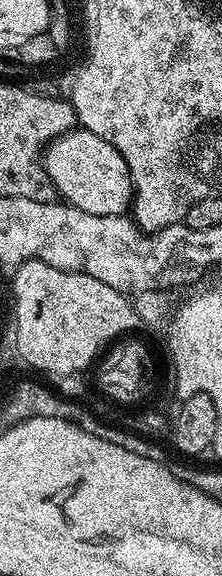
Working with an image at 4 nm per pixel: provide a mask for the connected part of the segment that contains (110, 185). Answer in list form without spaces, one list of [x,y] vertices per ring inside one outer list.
[[[83,127],[66,132],[46,147],[44,158],[45,169],[53,182],[56,195],[64,203],[96,216],[124,216],[130,211],[133,202],[133,183],[127,170],[127,162],[123,162],[123,154],[119,154],[119,150],[111,146],[111,142],[99,138],[99,134],[91,134]]]

